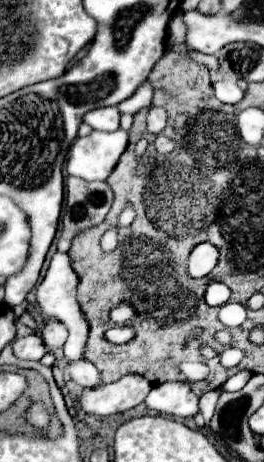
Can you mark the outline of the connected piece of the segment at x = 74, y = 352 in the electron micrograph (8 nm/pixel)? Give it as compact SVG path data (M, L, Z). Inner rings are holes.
M56 252L50 260L50 266L48 266L48 272L46 272L44 280L36 288L36 302L38 302L40 312L46 318L54 318L68 328L68 342L64 346L64 356L68 360L80 360L82 358L84 344L86 344L86 338L88 338L88 324L86 324L86 318L80 312L80 306L78 306L78 300L76 300L76 286L78 286L78 276L74 274L74 270L70 266L68 254Z

